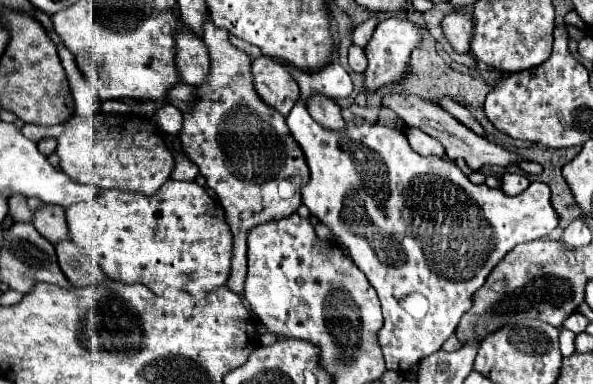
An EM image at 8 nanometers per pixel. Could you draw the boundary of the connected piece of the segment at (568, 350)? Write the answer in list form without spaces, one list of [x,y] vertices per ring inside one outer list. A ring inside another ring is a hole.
[[[561,330],[559,334],[560,351],[562,356],[571,356],[575,352],[575,334],[571,334],[569,330]]]

